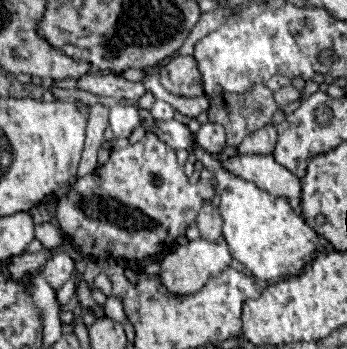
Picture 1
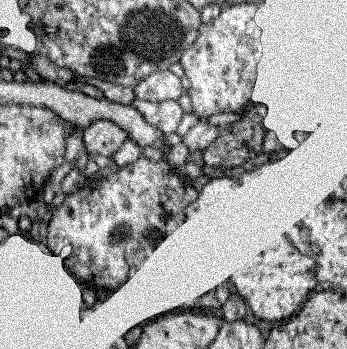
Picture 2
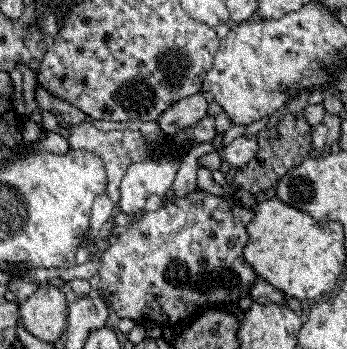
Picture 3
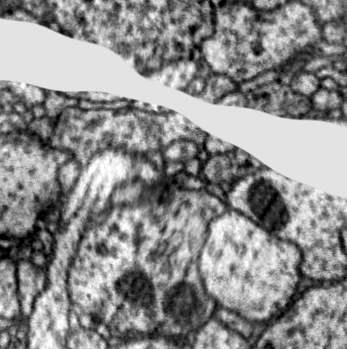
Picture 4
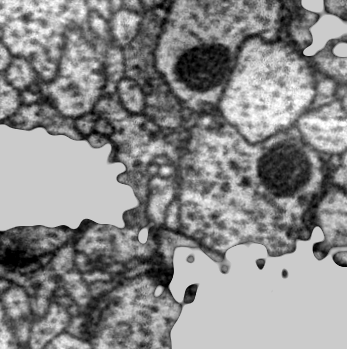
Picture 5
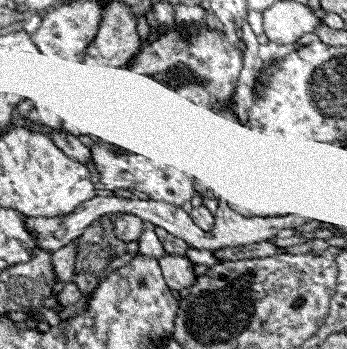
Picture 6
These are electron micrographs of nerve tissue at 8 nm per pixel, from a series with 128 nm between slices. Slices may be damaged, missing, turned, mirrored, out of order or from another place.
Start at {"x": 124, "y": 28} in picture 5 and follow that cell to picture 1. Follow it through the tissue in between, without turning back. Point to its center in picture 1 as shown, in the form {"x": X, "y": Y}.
{"x": 286, "y": 95}

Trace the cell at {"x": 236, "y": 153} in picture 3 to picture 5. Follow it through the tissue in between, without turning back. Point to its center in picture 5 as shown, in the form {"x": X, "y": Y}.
{"x": 131, "y": 96}

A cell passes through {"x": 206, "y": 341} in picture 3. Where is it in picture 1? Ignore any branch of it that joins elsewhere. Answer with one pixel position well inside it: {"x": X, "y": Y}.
{"x": 183, "y": 273}

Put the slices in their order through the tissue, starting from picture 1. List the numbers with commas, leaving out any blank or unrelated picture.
1, 6, 2, 3, 4, 5

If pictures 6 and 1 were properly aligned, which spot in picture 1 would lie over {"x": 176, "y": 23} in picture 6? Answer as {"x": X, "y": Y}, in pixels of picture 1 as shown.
{"x": 112, "y": 276}

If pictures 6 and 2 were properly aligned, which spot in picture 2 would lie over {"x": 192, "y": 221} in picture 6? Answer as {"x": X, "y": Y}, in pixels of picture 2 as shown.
{"x": 122, "y": 130}

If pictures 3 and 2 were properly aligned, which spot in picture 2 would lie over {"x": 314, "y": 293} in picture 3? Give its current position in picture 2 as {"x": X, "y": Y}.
{"x": 277, "y": 313}

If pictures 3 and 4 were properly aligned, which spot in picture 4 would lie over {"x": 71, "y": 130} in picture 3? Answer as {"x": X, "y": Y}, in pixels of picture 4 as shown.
{"x": 51, "y": 110}

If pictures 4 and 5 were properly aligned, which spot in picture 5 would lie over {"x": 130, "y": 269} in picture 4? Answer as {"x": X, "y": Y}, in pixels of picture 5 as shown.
{"x": 236, "y": 204}

